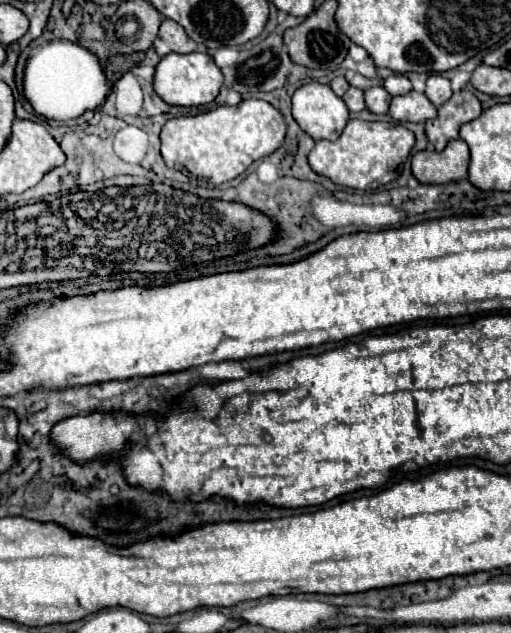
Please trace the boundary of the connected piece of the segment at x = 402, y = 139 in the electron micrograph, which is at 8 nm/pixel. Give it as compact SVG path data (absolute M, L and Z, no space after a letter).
M350 120L336 142L318 140L308 154L308 162L314 172L330 178L338 186L374 190L400 176L404 162L410 158L412 146L414 134L400 123Z

